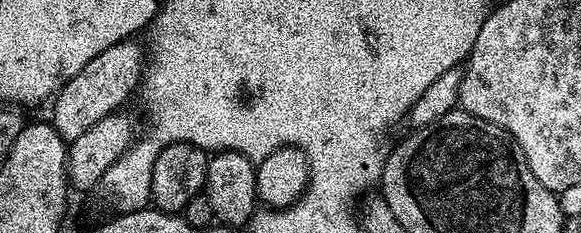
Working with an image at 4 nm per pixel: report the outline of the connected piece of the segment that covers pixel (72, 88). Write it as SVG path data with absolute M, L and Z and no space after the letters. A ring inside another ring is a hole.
M133 40L117 42L107 48L107 52L99 52L95 60L87 60L87 65L57 91L51 102L51 125L66 144L79 140L79 136L83 136L83 132L88 132L94 124L99 124L103 116L118 113L124 107L121 105L128 100L129 93L140 87L143 50L135 43Z

